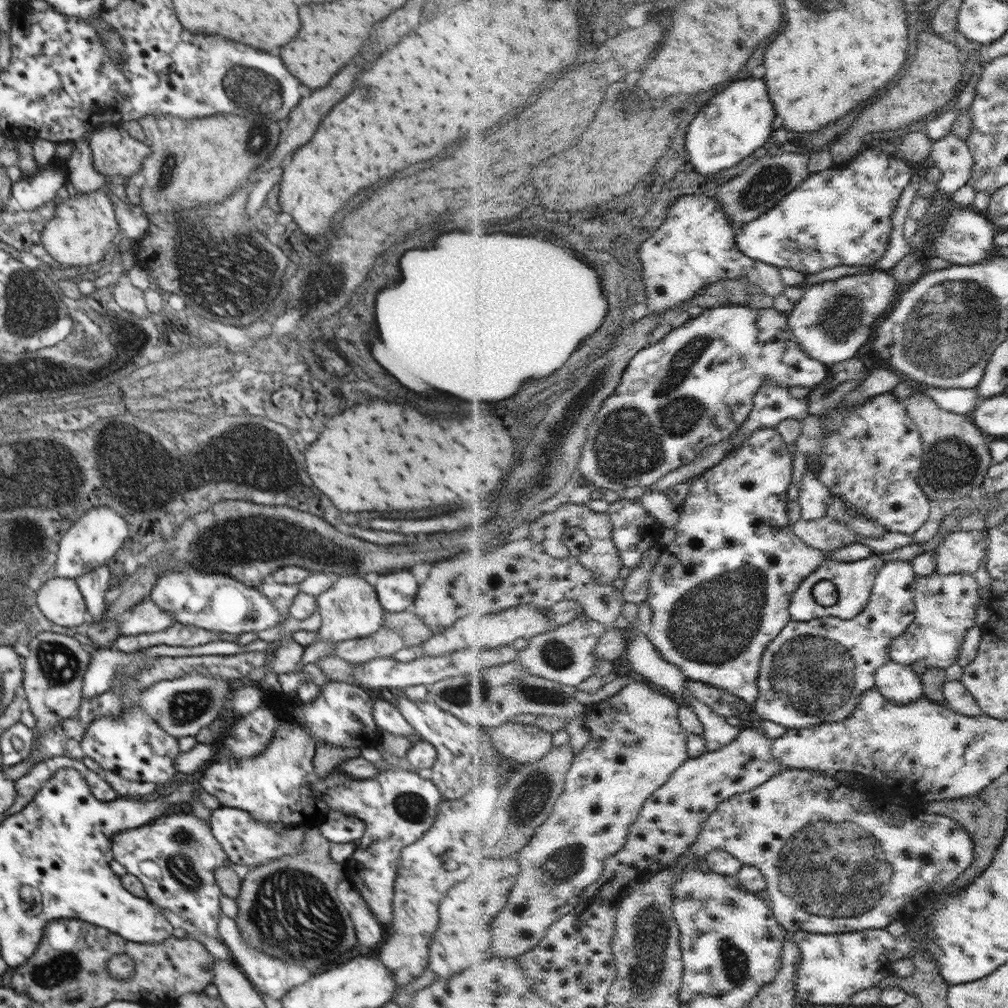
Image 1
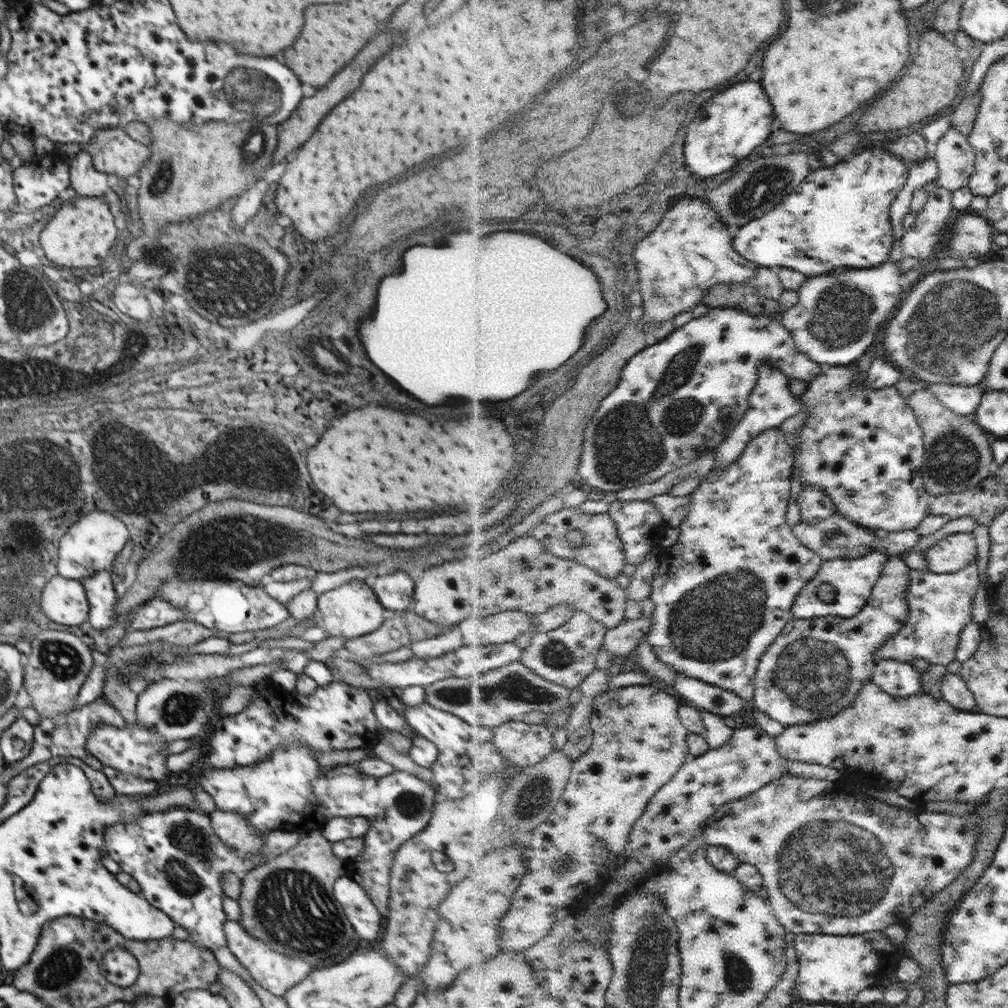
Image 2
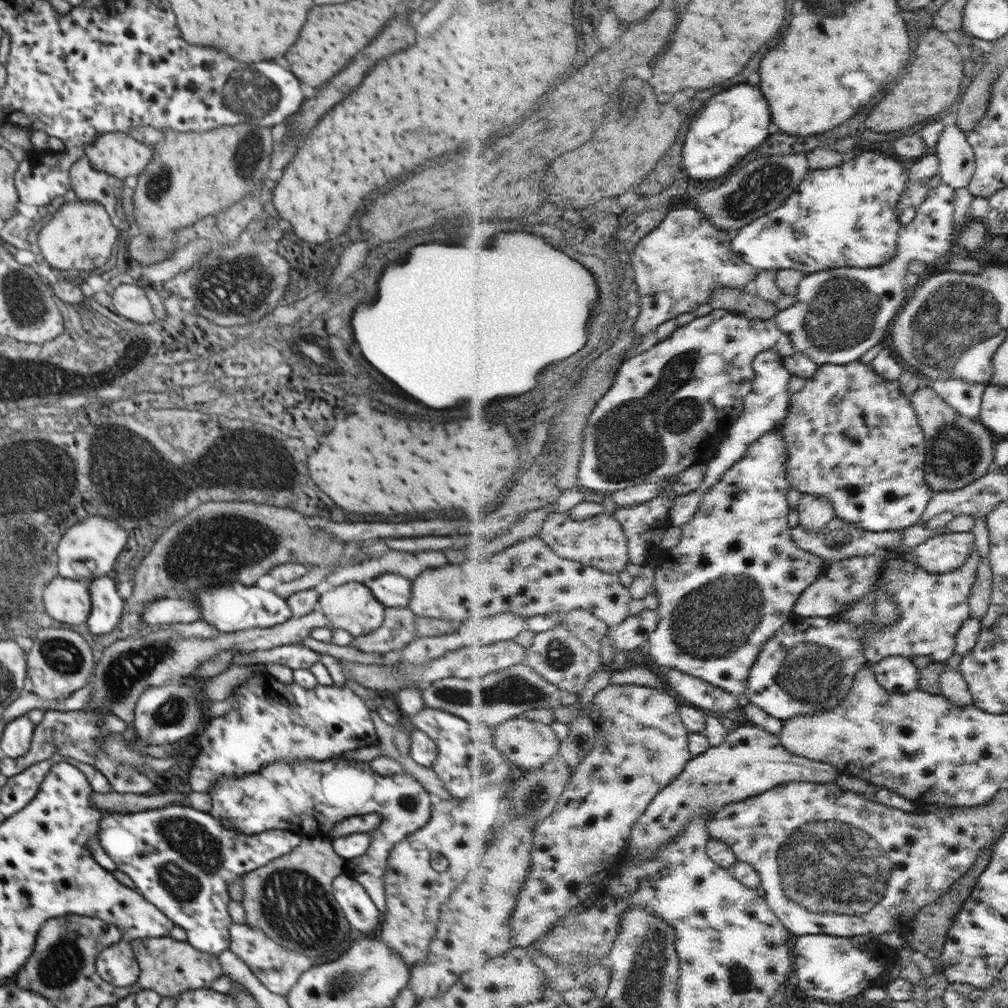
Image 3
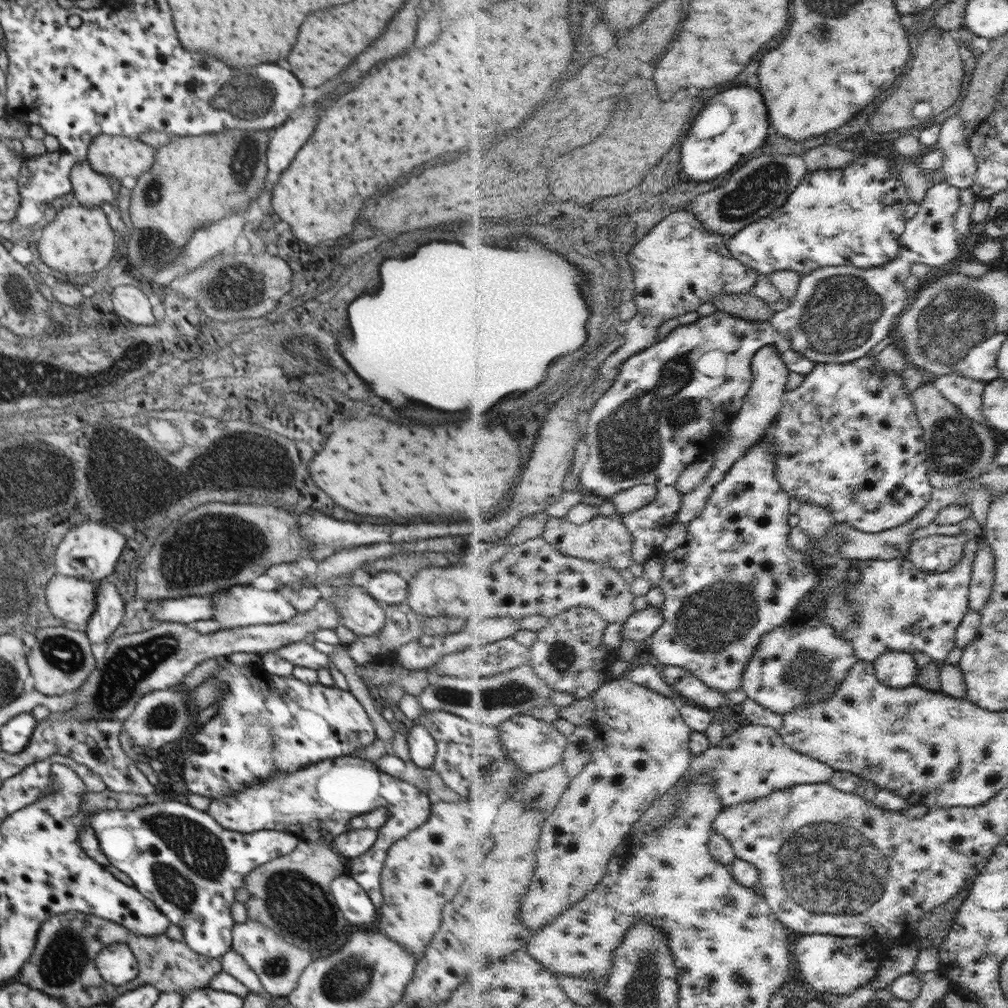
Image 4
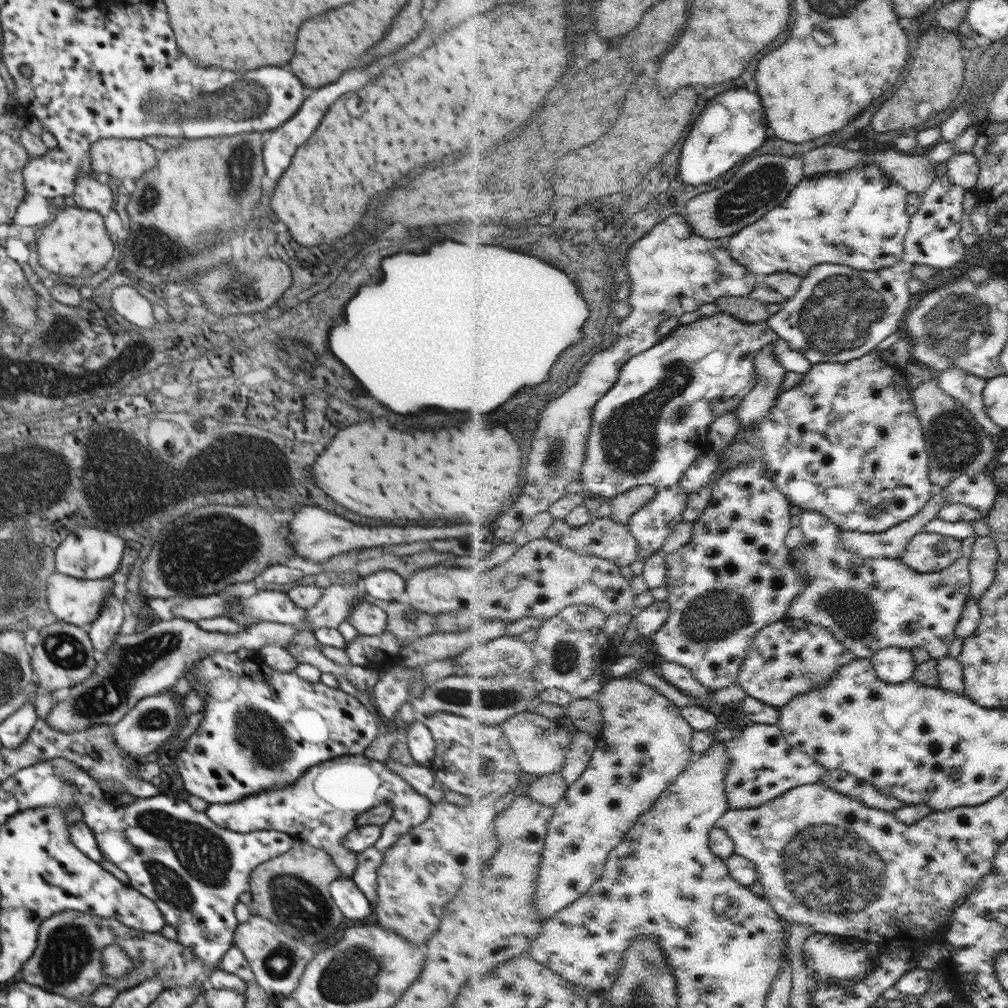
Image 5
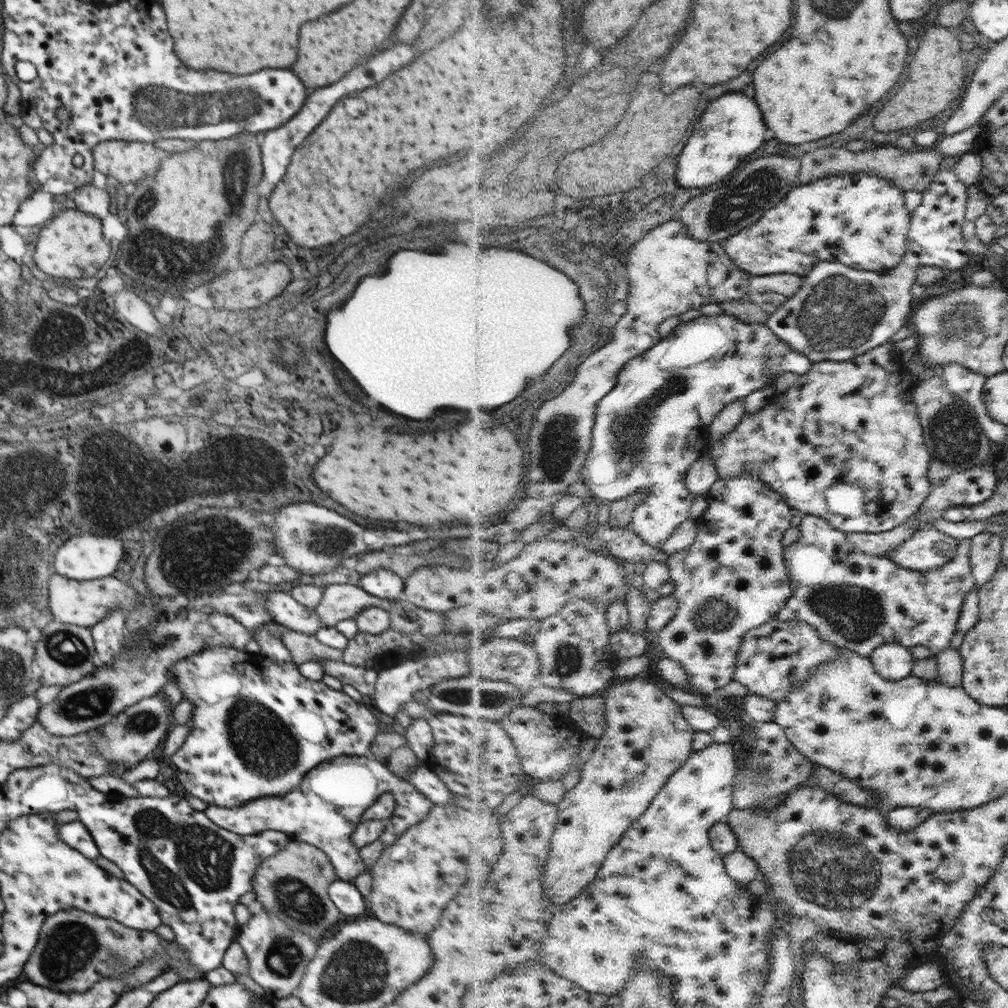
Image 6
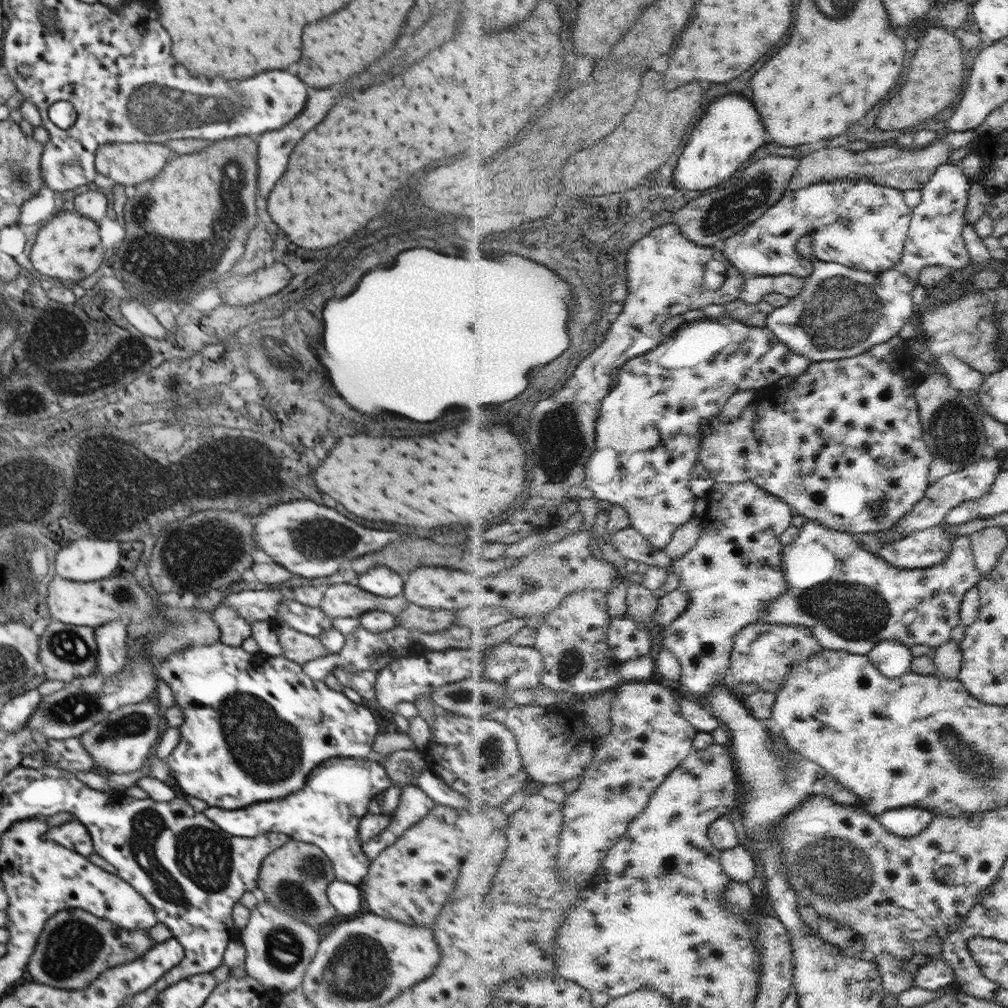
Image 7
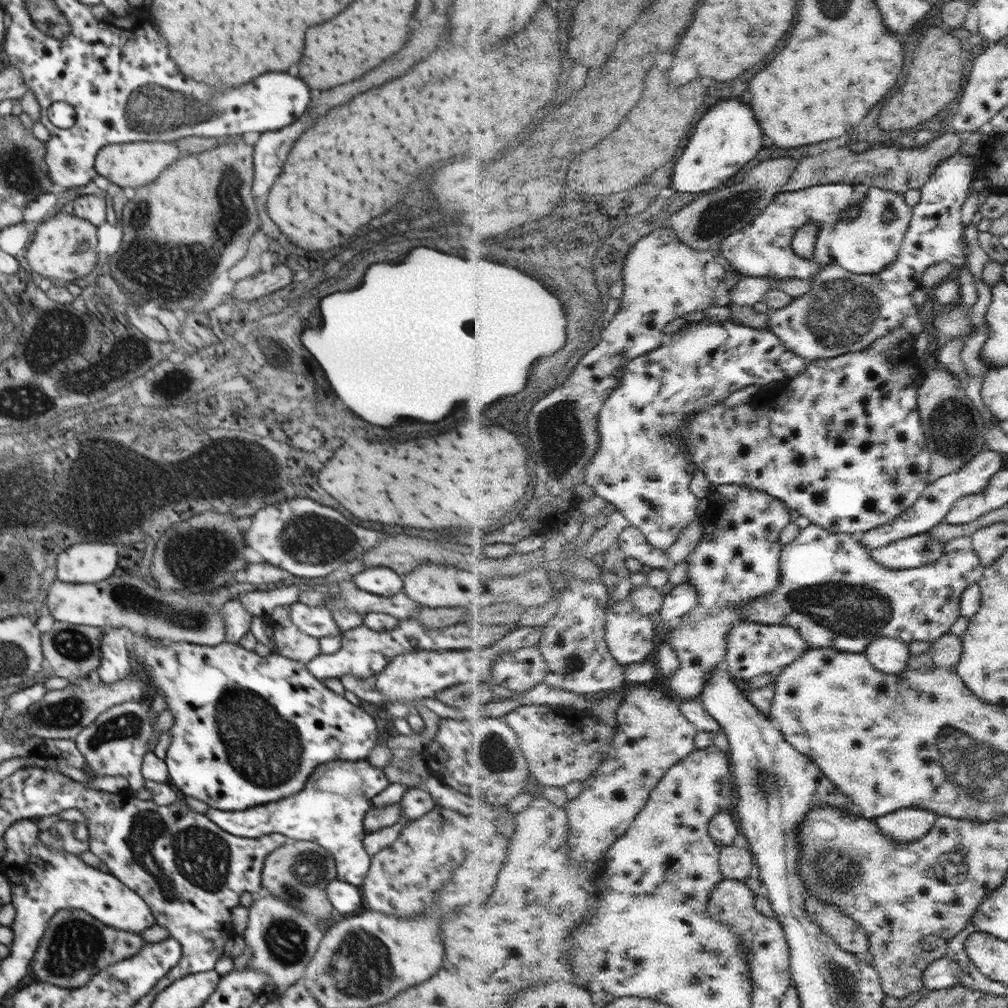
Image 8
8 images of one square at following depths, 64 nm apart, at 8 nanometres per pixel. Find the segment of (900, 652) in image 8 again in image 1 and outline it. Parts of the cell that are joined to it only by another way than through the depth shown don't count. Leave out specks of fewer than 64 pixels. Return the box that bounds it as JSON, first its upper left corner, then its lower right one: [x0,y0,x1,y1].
[877,662,924,704]

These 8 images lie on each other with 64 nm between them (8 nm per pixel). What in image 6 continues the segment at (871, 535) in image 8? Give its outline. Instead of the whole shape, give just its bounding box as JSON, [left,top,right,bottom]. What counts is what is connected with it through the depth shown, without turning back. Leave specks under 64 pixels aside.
[913,462,998,527]

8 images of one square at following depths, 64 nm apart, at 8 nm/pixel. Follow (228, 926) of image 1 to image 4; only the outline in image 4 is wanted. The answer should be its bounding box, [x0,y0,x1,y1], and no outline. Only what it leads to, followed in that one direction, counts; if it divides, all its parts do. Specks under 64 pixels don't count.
[231,918,313,998]

